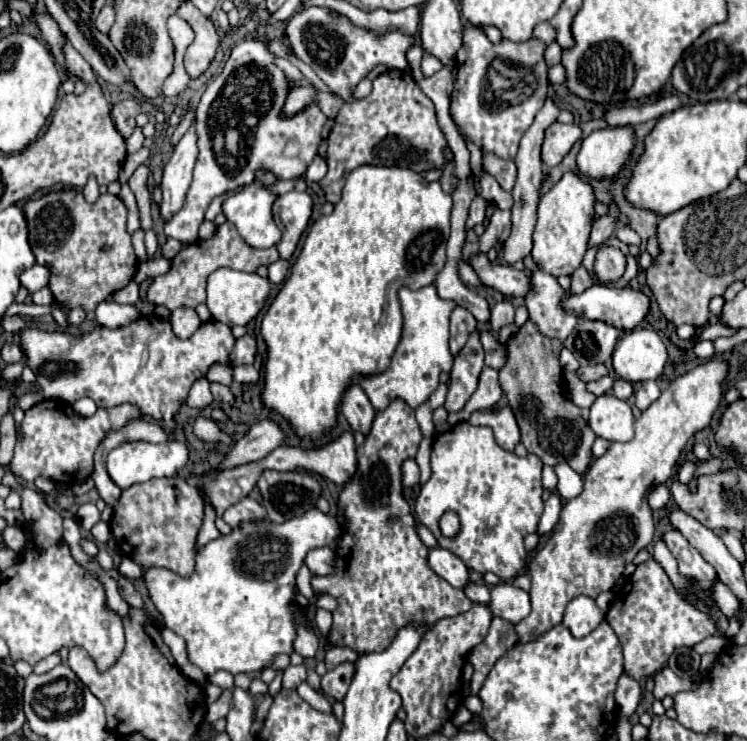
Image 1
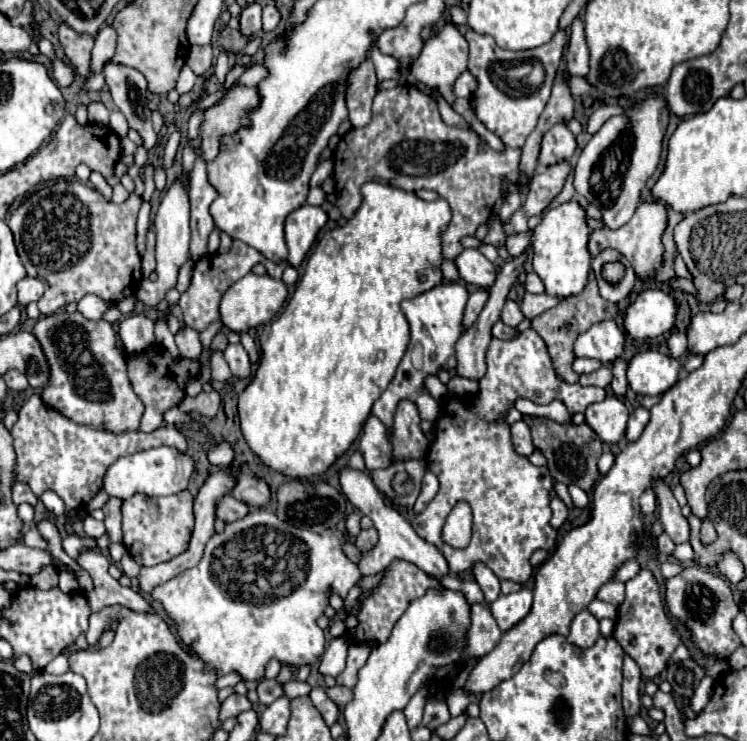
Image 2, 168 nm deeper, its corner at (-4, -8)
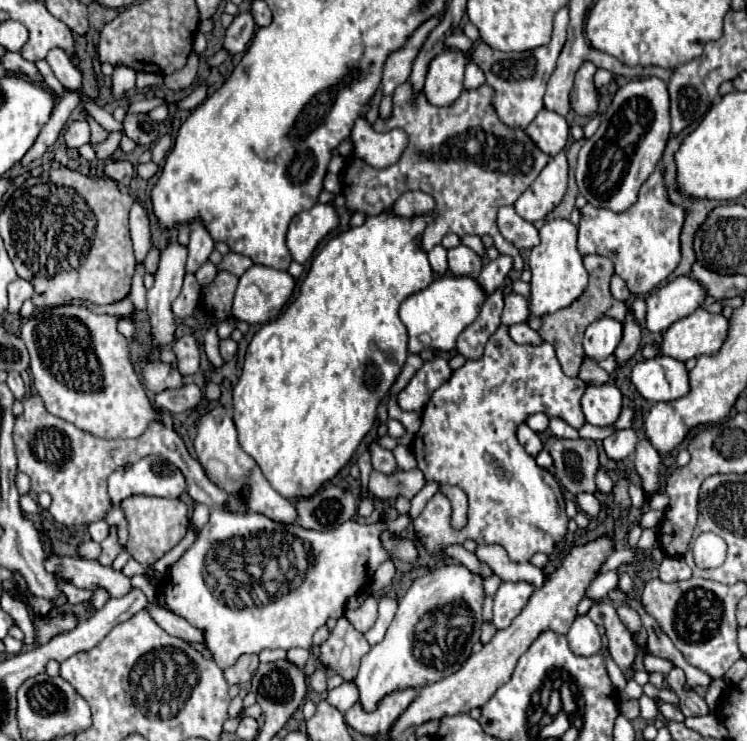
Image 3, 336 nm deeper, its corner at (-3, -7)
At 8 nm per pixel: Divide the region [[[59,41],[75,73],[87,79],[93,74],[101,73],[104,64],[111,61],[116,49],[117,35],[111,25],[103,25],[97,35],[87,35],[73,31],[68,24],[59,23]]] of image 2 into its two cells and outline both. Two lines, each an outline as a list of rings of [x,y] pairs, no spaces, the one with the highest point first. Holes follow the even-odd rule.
[[[59,23],[59,41],[75,73],[87,79],[95,35],[82,34],[73,31],[68,24]]]
[[[103,25],[95,35],[91,51],[89,72],[90,76],[101,73],[104,64],[111,61],[116,49],[117,35],[111,25]]]

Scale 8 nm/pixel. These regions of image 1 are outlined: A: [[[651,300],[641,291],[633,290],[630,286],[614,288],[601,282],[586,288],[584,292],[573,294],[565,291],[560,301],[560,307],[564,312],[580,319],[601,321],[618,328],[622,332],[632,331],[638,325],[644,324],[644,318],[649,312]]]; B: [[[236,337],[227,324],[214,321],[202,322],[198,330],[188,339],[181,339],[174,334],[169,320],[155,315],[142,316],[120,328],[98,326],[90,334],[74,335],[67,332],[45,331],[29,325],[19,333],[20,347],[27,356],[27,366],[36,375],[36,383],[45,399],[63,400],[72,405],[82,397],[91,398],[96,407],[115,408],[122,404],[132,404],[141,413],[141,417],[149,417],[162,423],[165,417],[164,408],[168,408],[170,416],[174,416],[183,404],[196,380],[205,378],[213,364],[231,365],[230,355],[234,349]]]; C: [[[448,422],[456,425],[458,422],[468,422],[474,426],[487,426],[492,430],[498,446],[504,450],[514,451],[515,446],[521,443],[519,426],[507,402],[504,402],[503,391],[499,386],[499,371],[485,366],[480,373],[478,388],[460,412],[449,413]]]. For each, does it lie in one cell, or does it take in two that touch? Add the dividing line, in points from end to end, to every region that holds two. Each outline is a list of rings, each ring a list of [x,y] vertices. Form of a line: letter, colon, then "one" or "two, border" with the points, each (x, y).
A: one
B: one
C: two, border (503, 402), (501, 401), (490, 408), (475, 410), (467, 421)

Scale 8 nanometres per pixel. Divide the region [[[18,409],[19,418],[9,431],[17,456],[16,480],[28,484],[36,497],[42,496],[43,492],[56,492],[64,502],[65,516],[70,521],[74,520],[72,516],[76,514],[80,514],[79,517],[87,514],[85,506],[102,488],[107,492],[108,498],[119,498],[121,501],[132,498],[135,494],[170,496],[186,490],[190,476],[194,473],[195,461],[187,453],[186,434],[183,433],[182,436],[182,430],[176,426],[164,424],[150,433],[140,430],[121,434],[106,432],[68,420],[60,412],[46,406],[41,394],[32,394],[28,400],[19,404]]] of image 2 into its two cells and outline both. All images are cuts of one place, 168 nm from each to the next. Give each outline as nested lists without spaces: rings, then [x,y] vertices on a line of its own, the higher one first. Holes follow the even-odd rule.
[[[32,394],[19,404],[18,409],[19,418],[9,431],[17,456],[16,480],[28,484],[36,497],[42,496],[43,492],[56,492],[64,502],[65,516],[70,521],[76,514],[80,514],[79,517],[87,514],[85,506],[103,488],[106,471],[118,458],[160,446],[170,446],[178,452],[187,453],[186,434],[182,436],[182,430],[173,425],[164,424],[150,433],[140,430],[121,434],[106,432],[68,420],[46,406],[41,394]]]
[[[170,446],[152,447],[118,458],[111,464],[103,479],[103,490],[107,492],[108,498],[119,498],[121,501],[132,498],[135,494],[170,496],[187,489],[194,467],[195,461],[188,453],[178,452]]]

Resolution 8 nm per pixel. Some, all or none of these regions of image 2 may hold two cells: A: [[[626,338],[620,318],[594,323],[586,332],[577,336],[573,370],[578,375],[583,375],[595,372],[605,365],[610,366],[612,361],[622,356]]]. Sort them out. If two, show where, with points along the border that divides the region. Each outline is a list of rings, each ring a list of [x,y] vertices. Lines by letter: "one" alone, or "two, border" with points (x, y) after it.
A: two, border (576, 357), (594, 358), (605, 364)

